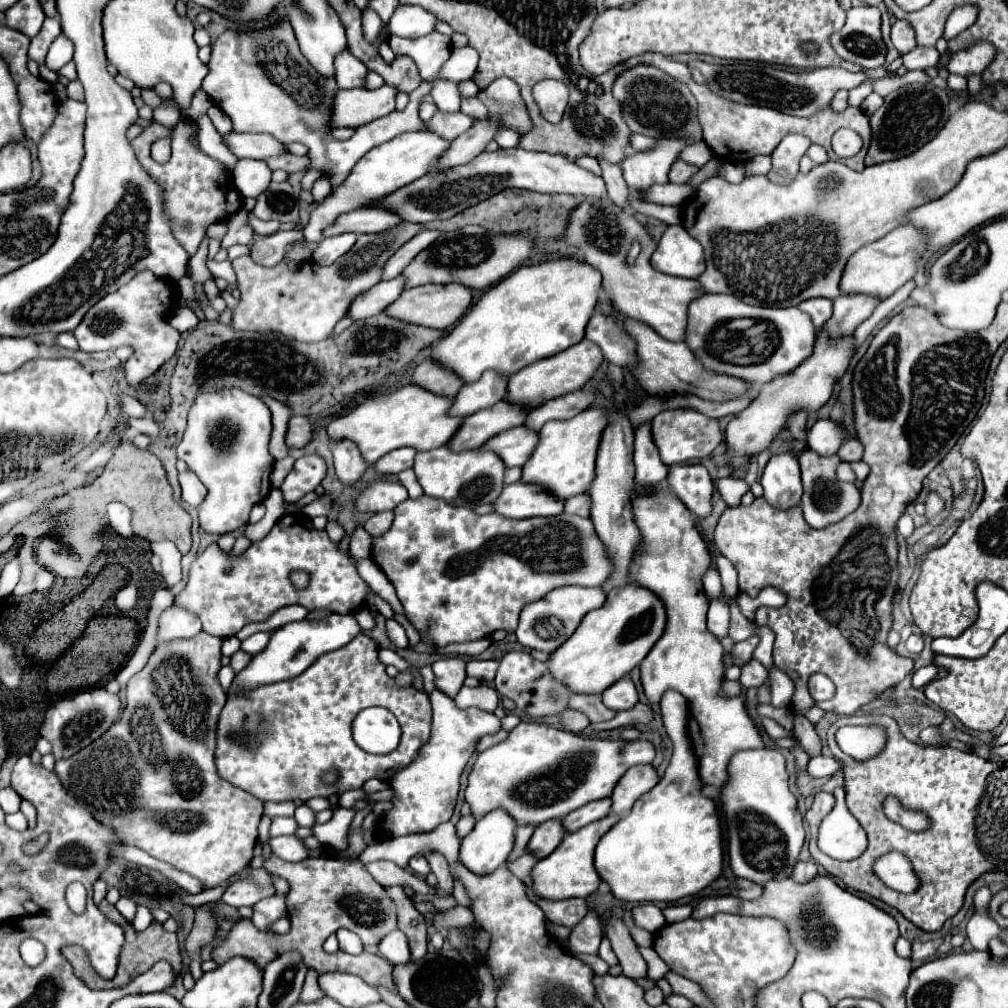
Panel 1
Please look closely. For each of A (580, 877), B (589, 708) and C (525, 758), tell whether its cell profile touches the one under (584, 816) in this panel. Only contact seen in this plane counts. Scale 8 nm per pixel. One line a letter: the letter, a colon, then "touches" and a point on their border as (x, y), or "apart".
A: touches (587, 824)
B: apart
C: touches (584, 805)

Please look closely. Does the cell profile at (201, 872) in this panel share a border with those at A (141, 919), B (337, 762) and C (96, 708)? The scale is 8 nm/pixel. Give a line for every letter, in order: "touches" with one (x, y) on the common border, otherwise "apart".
A: apart
B: touches (215, 762)
C: touches (97, 738)

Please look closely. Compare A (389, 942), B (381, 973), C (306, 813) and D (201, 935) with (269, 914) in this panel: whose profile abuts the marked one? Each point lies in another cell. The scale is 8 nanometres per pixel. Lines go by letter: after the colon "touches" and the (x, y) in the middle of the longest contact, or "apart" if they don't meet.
A: apart
B: touches (256, 926)
C: apart
D: apart

